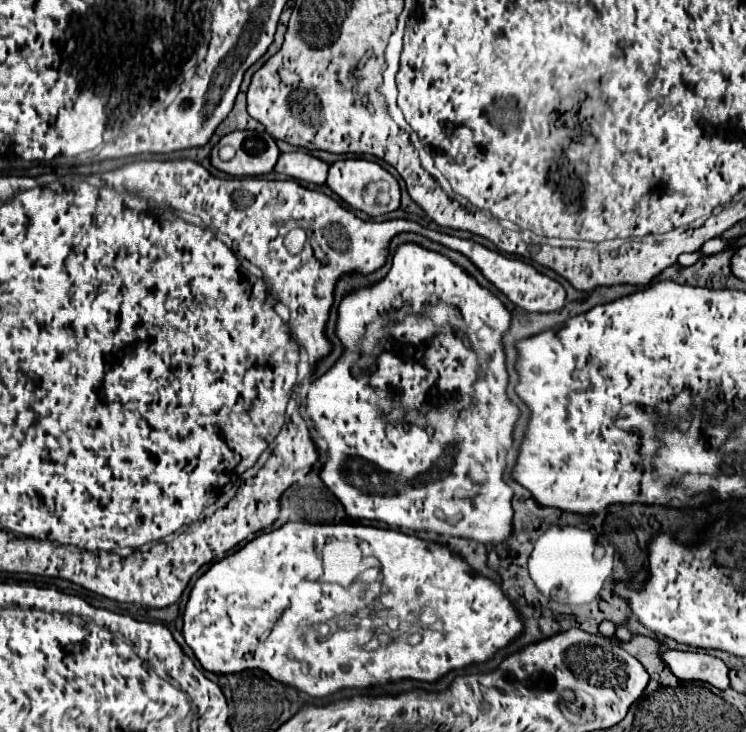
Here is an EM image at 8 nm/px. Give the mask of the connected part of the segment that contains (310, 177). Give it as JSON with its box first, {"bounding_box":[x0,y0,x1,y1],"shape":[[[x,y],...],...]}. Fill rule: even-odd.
{"bounding_box":[275,151,329,185],"shape":[[[293,151],[293,153],[281,153],[279,161],[275,165],[275,173],[283,173],[297,181],[307,181],[315,185],[323,185],[327,177],[329,165],[309,153]]]}

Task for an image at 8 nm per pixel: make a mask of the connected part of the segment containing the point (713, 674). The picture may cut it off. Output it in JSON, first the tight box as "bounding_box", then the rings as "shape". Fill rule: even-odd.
{"bounding_box":[659,649,729,689],"shape":[[[665,649],[661,651],[659,659],[665,663],[665,667],[671,669],[675,677],[683,681],[703,681],[717,689],[729,687],[729,677],[727,677],[729,669],[717,657],[711,657],[707,653],[685,653],[685,651]]]}

